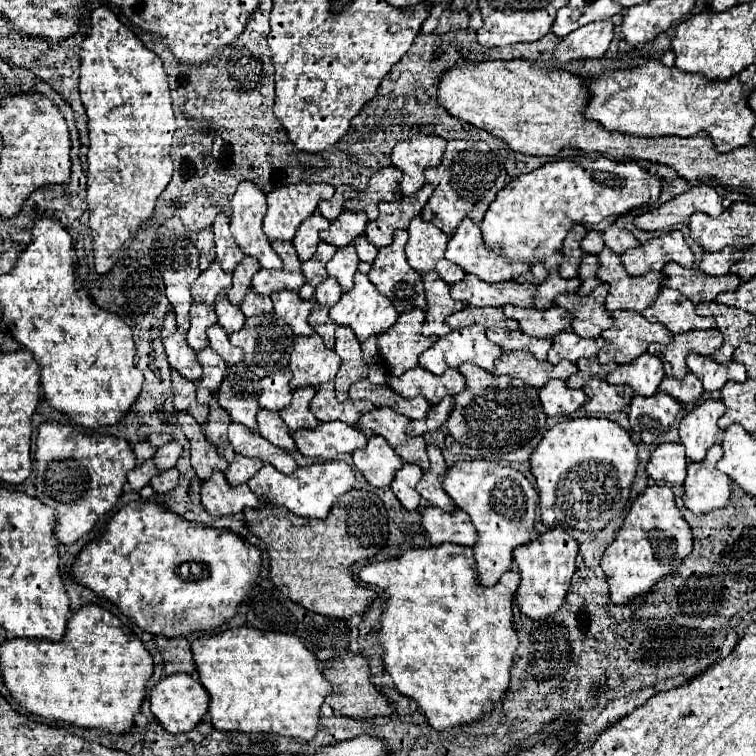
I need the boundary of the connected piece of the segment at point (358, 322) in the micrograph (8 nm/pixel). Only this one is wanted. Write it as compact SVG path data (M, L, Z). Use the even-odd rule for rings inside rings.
M357 273L355 275L355 287L341 295L337 305L329 309L329 317L331 317L331 321L335 325L351 327L353 333L357 335L357 339L365 341L371 335L381 335L383 331L393 327L397 323L397 319L399 319L399 313L393 309L393 305L383 295L379 295L379 291L373 287L373 283L369 281L367 275Z

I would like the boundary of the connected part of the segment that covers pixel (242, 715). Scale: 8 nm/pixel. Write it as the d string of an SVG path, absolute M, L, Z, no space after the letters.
M241 627L225 629L223 633L217 633L213 637L195 639L191 647L199 679L211 697L209 715L215 729L241 733L275 733L301 743L309 743L315 737L319 727L321 705L331 693L331 683L323 679L319 661L297 635Z

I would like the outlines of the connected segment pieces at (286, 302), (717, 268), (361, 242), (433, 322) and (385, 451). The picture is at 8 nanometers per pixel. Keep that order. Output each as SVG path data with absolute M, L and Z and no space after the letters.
M279 291L271 295L273 299L273 311L277 317L281 317L295 335L313 335L313 329L307 323L307 317L313 309L313 301L303 301L295 291Z
M723 249L717 253L703 253L703 259L699 263L699 269L705 271L707 275L727 275L729 267L733 263L737 263L739 259L743 259L743 251L741 249Z
M361 235L359 239L355 239L353 245L355 245L357 255L359 255L361 261L367 261L367 263L373 263L373 261L375 261L375 257L377 257L377 247L375 247L373 243L369 243L369 241L365 239L365 235Z
M435 271L423 273L423 283L425 283L425 291L427 291L427 305L429 305L425 311L423 335L425 337L449 335L451 327L445 323L445 319L451 313L465 309L467 305L451 299L451 287Z
M371 435L367 447L353 453L353 463L373 487L387 487L403 465L399 455L395 455L393 447L389 447L387 439L381 435Z

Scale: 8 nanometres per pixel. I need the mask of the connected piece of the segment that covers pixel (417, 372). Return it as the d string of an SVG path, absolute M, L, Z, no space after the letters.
M423 367L411 369L401 377L387 377L387 385L395 389L401 397L423 395L431 405L439 403L443 395L457 395L465 389L465 379L457 369L449 369L443 375L433 375Z

